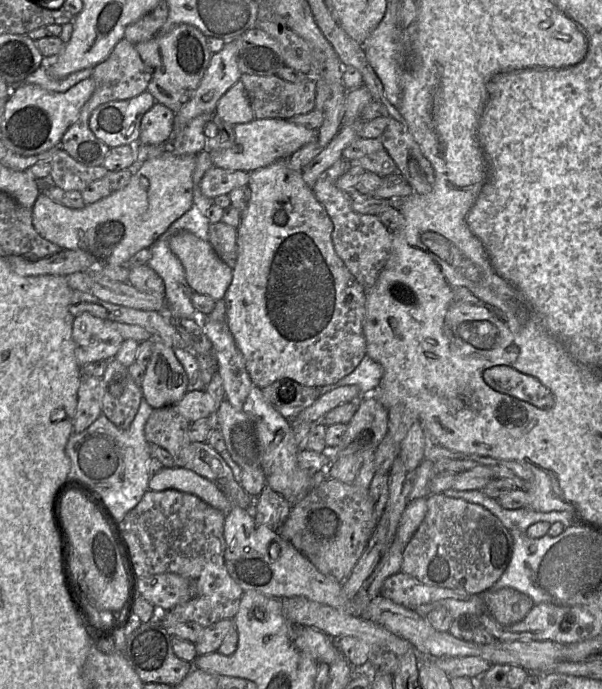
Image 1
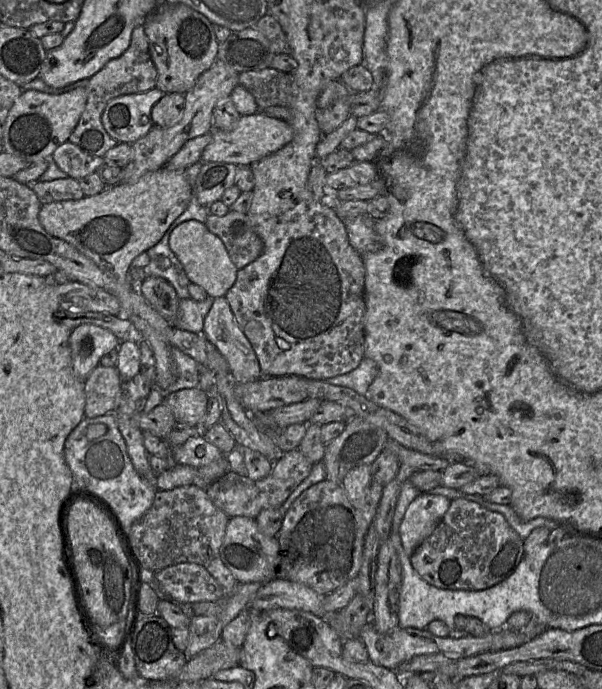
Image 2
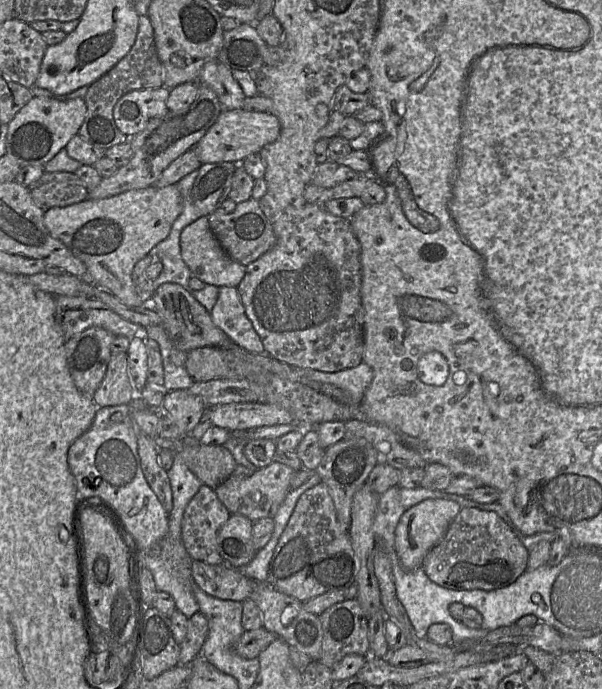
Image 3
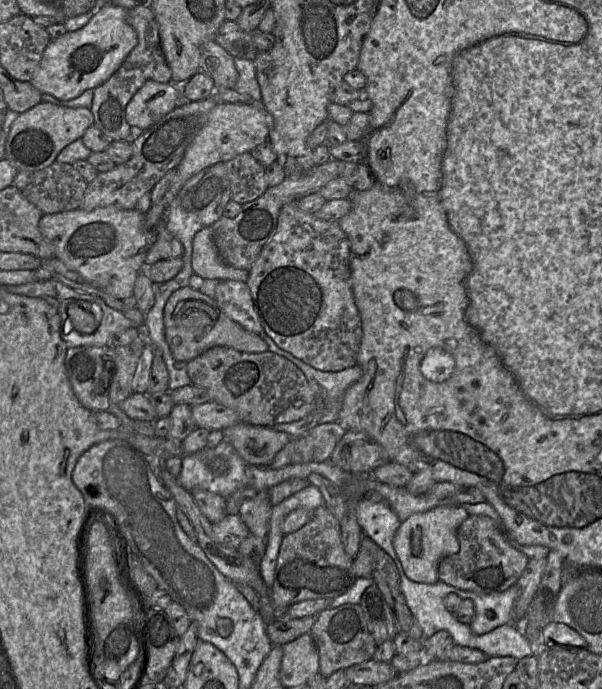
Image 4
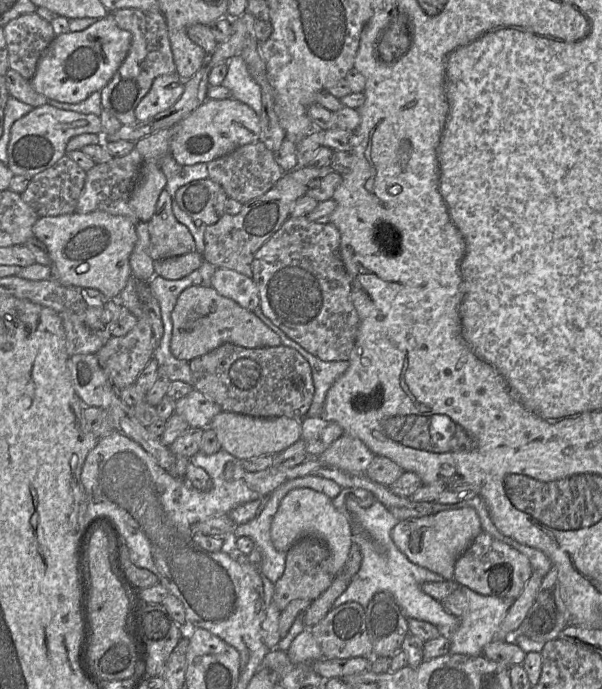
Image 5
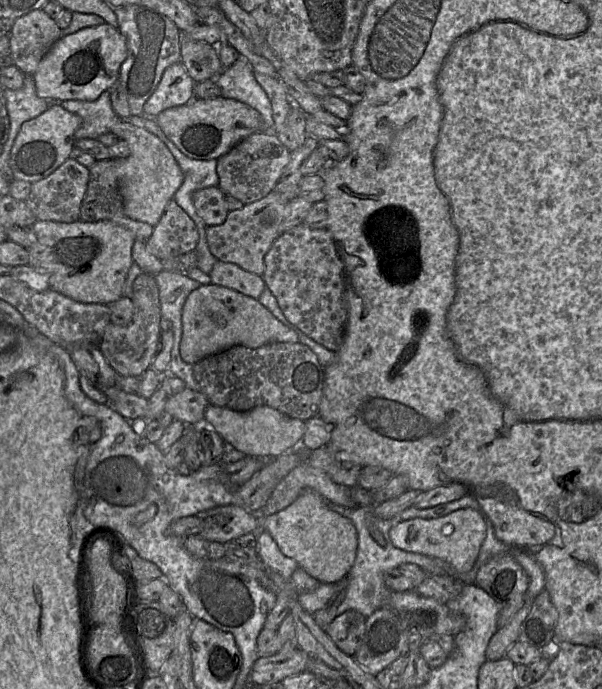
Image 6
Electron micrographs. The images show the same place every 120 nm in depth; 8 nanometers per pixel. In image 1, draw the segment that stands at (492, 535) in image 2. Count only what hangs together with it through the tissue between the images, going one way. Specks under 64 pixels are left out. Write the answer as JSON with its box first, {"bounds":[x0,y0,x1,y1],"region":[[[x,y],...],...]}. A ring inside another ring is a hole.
{"bounds":[401,493,513,595],"region":[[[443,493],[427,497],[427,513],[403,550],[401,571],[424,584],[481,595],[507,569],[513,553],[513,537],[485,507]]]}

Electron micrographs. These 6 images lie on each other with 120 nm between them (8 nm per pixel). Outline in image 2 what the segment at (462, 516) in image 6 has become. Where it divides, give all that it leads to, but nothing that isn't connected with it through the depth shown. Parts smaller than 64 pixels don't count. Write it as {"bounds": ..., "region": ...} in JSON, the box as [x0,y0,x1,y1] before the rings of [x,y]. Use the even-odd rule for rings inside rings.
{"bounds":[399,493,451,556],"region":[[[421,493],[409,505],[399,528],[401,543],[408,556],[432,534],[450,503],[451,500],[442,495]]]}

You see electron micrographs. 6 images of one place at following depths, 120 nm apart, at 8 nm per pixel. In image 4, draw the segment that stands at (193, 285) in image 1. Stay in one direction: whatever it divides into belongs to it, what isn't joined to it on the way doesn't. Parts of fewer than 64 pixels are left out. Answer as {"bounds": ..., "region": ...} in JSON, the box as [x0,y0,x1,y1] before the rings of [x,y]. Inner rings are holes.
{"bounds":[191,227,249,282],"region":[[[203,227],[195,234],[192,241],[191,265],[193,272],[203,279],[246,282],[249,275],[248,270],[234,268],[222,260],[210,227]]]}

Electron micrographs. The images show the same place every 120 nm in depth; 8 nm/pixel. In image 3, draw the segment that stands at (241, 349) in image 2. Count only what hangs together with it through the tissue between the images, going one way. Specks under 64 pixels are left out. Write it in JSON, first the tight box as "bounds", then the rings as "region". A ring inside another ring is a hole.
{"bounds":[210,287,269,356],"region":[[[220,287],[218,299],[210,314],[213,323],[241,349],[249,353],[269,356],[246,316],[237,287]]]}

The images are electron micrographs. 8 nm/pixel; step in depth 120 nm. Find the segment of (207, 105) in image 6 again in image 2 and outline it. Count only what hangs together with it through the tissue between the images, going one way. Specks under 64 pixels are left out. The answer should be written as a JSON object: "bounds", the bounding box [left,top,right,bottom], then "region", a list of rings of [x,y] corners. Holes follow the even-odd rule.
{"bounds":[201,112,294,166],"region":[[[263,112],[241,116],[231,131],[213,129],[211,126],[210,132],[212,140],[202,152],[201,161],[204,163],[225,162],[237,166],[251,165],[280,150],[294,137],[294,130],[288,122],[272,118]]]}

